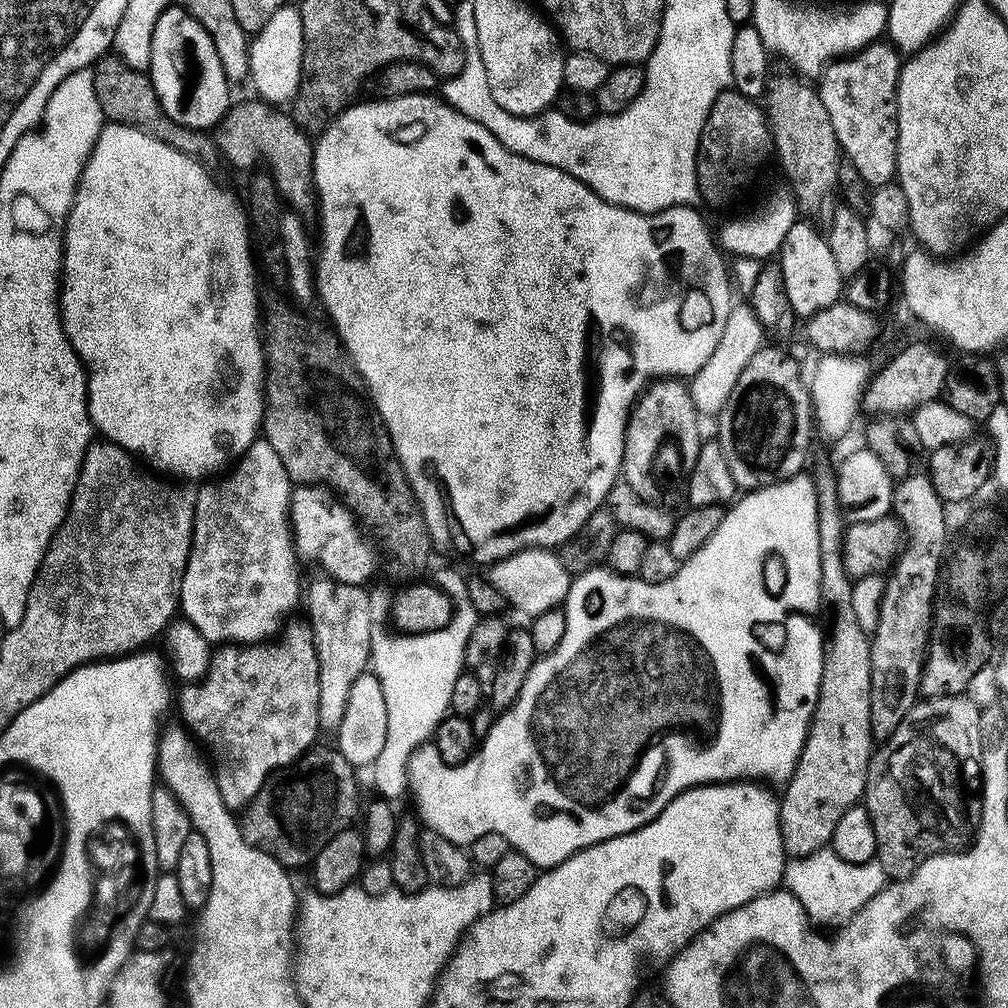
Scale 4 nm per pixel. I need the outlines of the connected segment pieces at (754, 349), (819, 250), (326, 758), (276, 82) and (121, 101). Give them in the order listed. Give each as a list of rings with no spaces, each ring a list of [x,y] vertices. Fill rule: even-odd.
[[[737,303],[733,307],[730,318],[726,318],[726,330],[722,330],[722,338],[718,338],[718,346],[714,346],[714,354],[706,358],[706,362],[691,377],[690,391],[692,405],[697,413],[715,417],[726,406],[726,398],[730,398],[730,390],[734,390],[734,382],[738,382],[738,374],[746,370],[746,362],[758,354],[758,350],[765,347],[766,333],[758,322],[755,313],[747,303]]]
[[[797,222],[790,234],[786,234],[784,245],[778,253],[778,263],[782,270],[786,298],[790,298],[790,306],[797,317],[807,318],[818,314],[818,310],[826,310],[841,299],[842,277],[838,262],[834,262],[834,254],[830,254],[830,246],[821,229],[819,232],[812,224]]]
[[[321,746],[313,747],[311,750],[304,753],[302,759],[293,767],[291,770],[284,770],[275,777],[276,784],[280,788],[284,788],[284,824],[280,821],[280,812],[276,809],[276,792],[272,789],[272,786],[265,786],[261,788],[260,792],[249,802],[248,807],[243,809],[242,815],[239,817],[240,828],[244,831],[244,837],[246,842],[250,842],[258,850],[262,850],[266,854],[270,854],[274,857],[278,863],[283,864],[285,868],[289,870],[295,870],[295,868],[300,868],[303,866],[311,865],[312,861],[316,859],[318,853],[320,853],[321,848],[326,846],[326,842],[330,842],[330,838],[334,838],[334,834],[338,834],[344,828],[353,827],[354,821],[352,819],[357,819],[358,813],[362,808],[362,800],[360,804],[360,788],[356,785],[356,772],[357,769],[350,762],[346,762],[346,758],[340,752],[339,748],[335,746],[329,746],[329,748],[320,748]],[[296,780],[308,780],[308,792],[300,793],[300,784]]]
[[[289,6],[274,10],[274,14],[270,14],[270,22],[266,22],[266,26],[262,26],[262,30],[251,37],[248,56],[250,84],[256,87],[255,95],[259,99],[273,106],[284,106],[295,100],[296,90],[300,87],[300,67],[304,57],[304,35],[299,7]]]
[[[105,54],[94,64],[94,90],[98,93],[98,106],[102,106],[105,117],[111,123],[128,124],[132,128],[142,130],[166,142],[166,146],[174,146],[174,150],[187,156],[194,156],[201,162],[209,162],[208,160],[217,158],[215,139],[207,131],[182,126],[174,122],[174,118],[166,114],[166,110],[162,110],[148,72],[139,72],[126,66],[115,54]]]

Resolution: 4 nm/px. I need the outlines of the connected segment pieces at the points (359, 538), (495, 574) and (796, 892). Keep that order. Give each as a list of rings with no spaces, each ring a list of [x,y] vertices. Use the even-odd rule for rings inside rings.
[[[300,486],[292,494],[290,527],[297,553],[303,559],[305,556],[308,560],[317,560],[333,580],[367,585],[367,580],[376,572],[377,549],[373,541],[365,535],[355,515],[349,512],[343,503],[331,504],[312,492],[315,491],[311,487]]]
[[[525,548],[522,552],[497,560],[487,572],[486,579],[494,590],[504,595],[509,605],[513,609],[516,607],[527,618],[540,616],[551,608],[560,608],[573,582],[573,577],[568,576],[569,565],[563,564],[559,555],[547,548]]]
[[[831,850],[789,859],[782,877],[783,887],[791,896],[798,898],[802,910],[806,910],[808,919],[816,926],[849,924],[858,914],[858,910],[862,910],[862,906],[866,906],[866,902],[870,902],[874,894],[884,889],[885,883],[882,866],[875,859],[864,864],[851,864],[838,858],[838,854]]]

